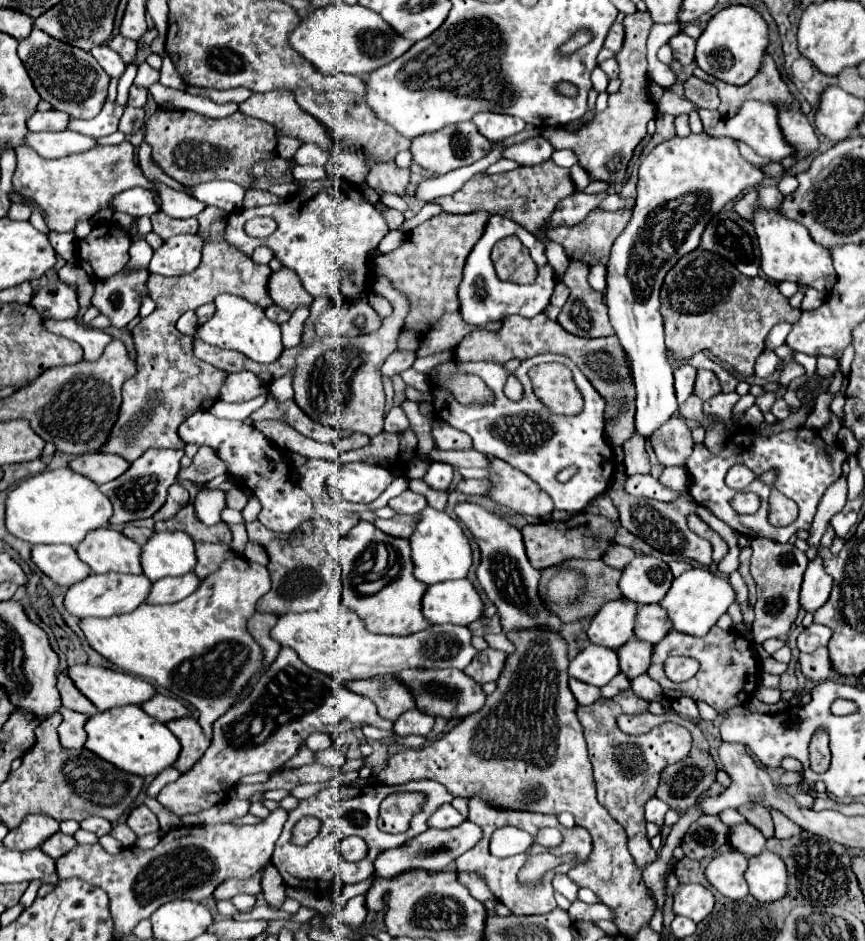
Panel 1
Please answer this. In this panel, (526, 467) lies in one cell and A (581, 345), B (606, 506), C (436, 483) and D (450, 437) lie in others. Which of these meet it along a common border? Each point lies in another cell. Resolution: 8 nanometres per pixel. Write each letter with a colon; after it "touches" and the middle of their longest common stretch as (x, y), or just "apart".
A: touches (577, 368)
B: touches (595, 498)
C: apart
D: touches (456, 429)

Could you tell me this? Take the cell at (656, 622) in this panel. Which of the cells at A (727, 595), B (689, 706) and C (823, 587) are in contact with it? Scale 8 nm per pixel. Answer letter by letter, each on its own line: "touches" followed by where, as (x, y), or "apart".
A: touches (667, 615)
B: apart
C: apart

